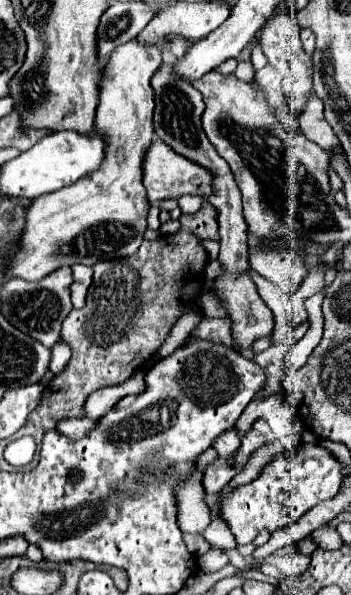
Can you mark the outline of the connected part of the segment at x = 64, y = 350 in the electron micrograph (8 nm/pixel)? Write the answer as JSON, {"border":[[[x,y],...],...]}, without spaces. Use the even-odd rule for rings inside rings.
{"border":[[[55,344],[53,348],[51,348],[51,364],[49,364],[49,370],[53,372],[53,374],[61,374],[63,370],[65,370],[65,366],[67,366],[67,362],[69,362],[69,358],[71,358],[71,354],[69,354],[69,348],[67,346],[63,346],[63,344]]]}

